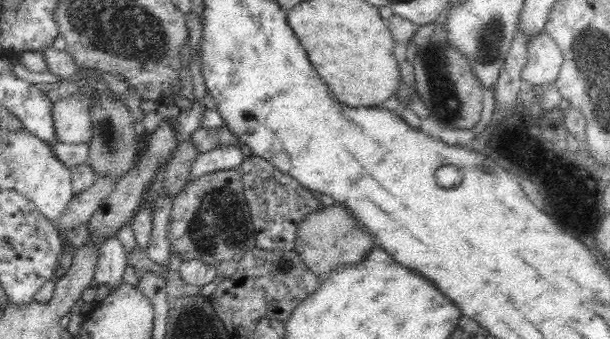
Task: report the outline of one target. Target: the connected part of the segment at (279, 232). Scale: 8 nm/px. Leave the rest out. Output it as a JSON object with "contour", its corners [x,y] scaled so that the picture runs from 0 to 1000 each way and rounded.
{"contour":[[[402,460],[393,490],[400,569],[420,681],[420,729],[434,740],[477,740],[493,655],[507,631],[520,628],[531,605],[513,581],[513,566],[493,549],[479,519],[454,501],[439,472]]]}

